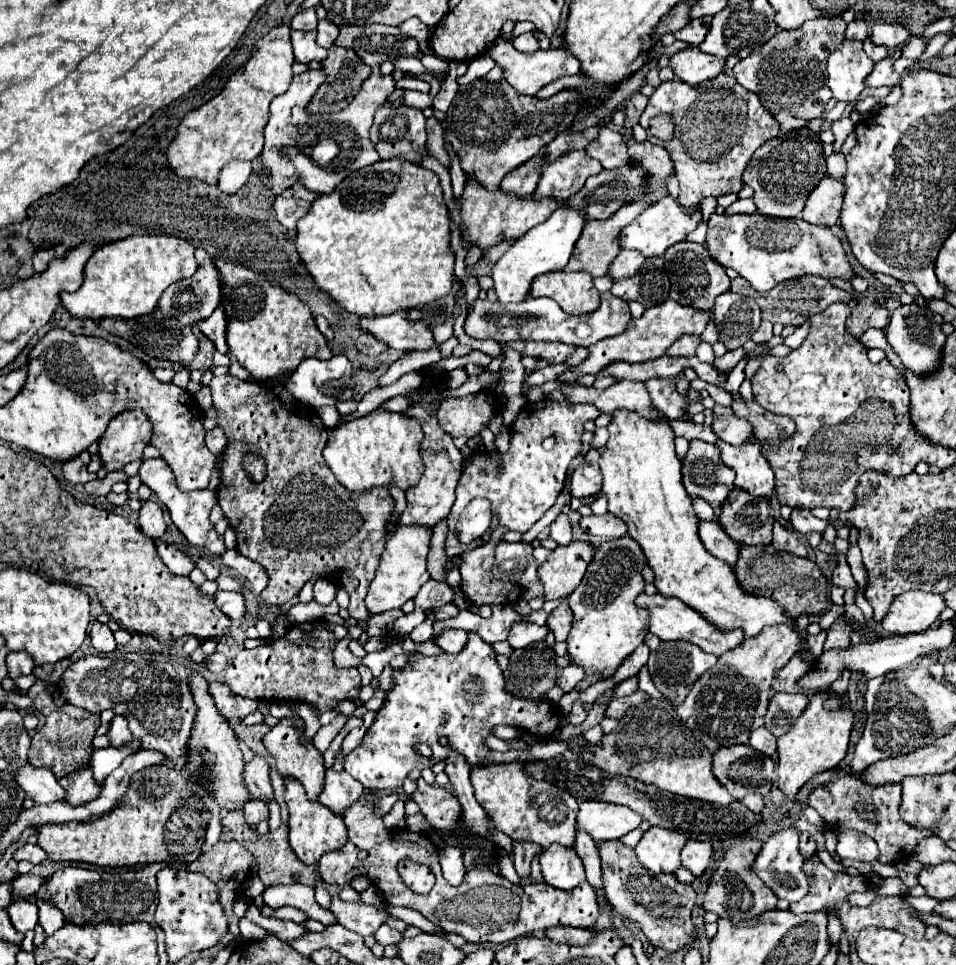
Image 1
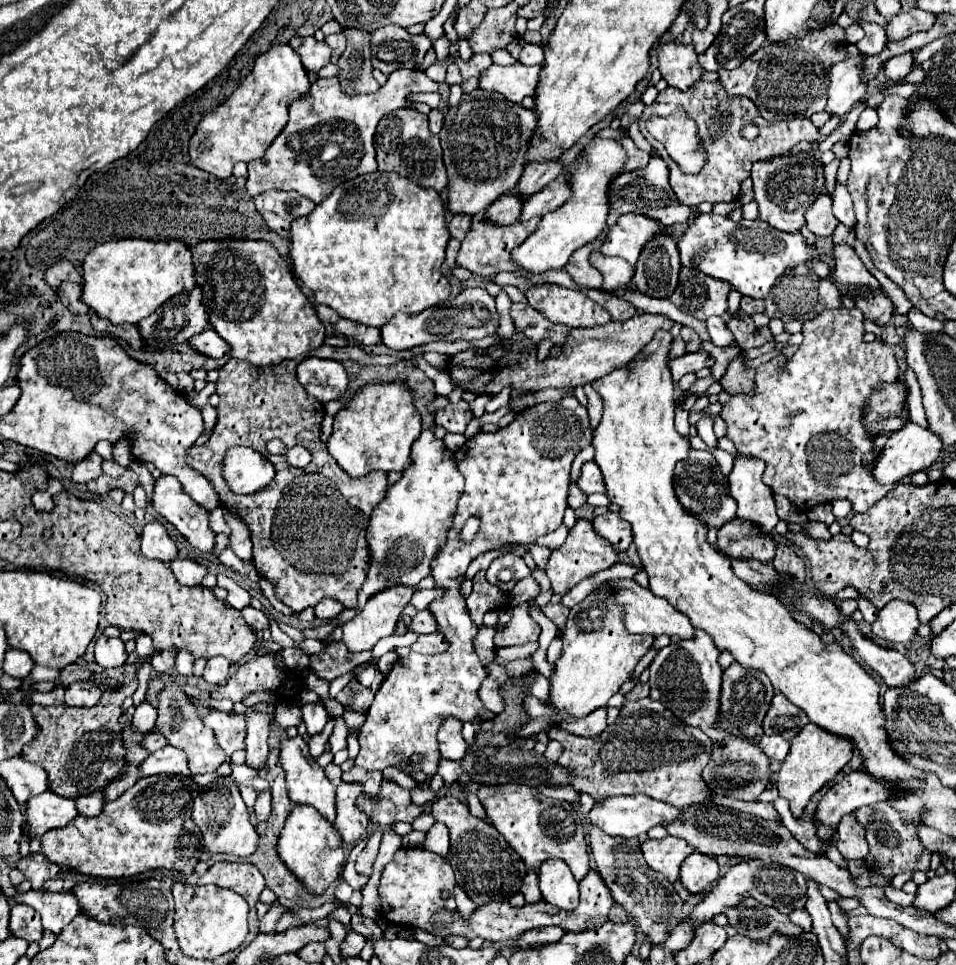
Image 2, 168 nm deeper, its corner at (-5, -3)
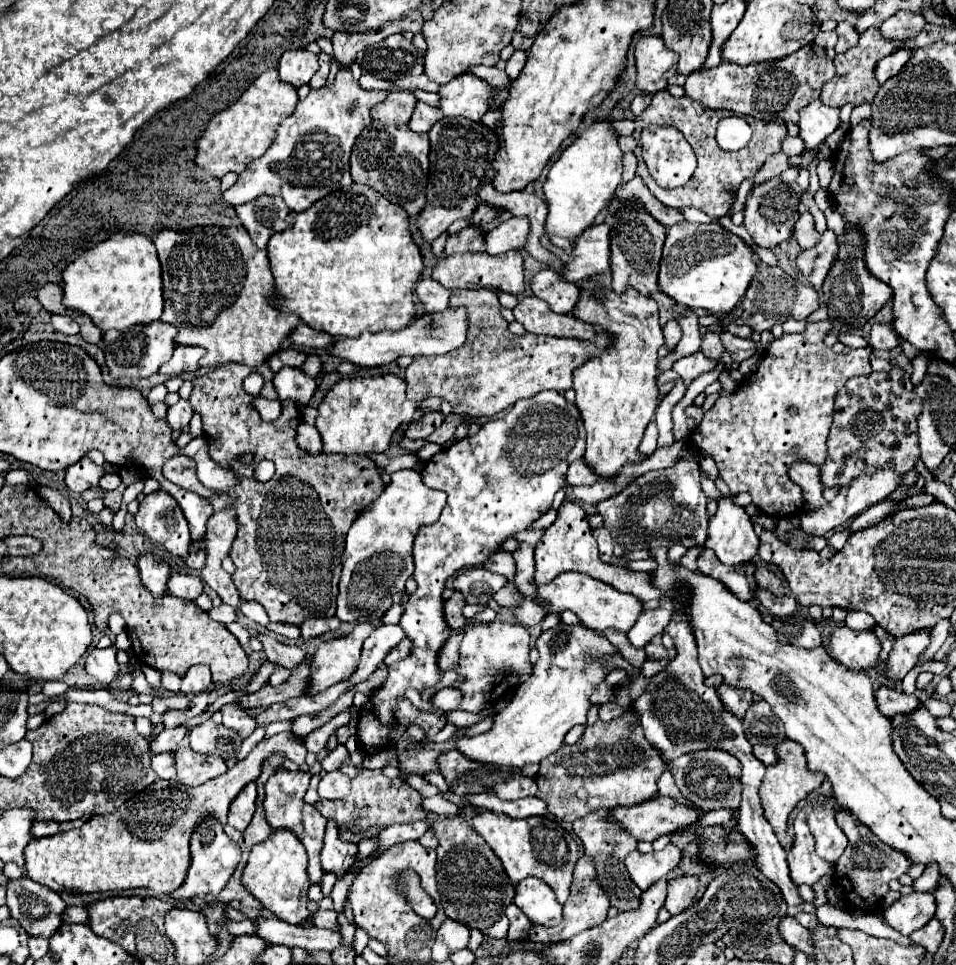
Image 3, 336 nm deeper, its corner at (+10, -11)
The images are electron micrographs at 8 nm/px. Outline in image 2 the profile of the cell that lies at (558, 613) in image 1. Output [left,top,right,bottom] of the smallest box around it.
[542,603,570,629]

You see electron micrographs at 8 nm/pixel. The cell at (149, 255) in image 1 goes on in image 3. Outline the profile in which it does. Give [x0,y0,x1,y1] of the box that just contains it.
[63,233,165,331]

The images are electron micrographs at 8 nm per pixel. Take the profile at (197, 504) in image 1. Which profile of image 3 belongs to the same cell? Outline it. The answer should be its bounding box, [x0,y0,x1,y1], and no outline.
[135,491,191,557]

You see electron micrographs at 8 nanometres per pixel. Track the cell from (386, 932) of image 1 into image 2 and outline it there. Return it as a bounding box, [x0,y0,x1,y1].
[352,913,384,939]

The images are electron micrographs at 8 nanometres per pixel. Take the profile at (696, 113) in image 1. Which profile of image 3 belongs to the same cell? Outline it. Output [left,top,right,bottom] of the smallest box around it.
[633,89,787,217]

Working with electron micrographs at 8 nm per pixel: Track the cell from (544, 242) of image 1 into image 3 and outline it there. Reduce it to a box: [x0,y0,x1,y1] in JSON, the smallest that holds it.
[543,121,621,241]

